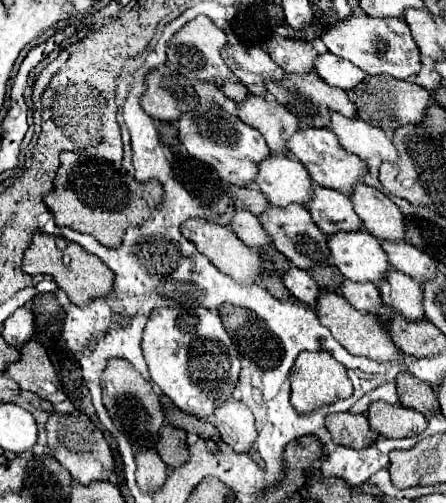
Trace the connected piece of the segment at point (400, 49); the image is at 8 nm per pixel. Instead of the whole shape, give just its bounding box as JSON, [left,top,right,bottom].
[322,16,422,80]

